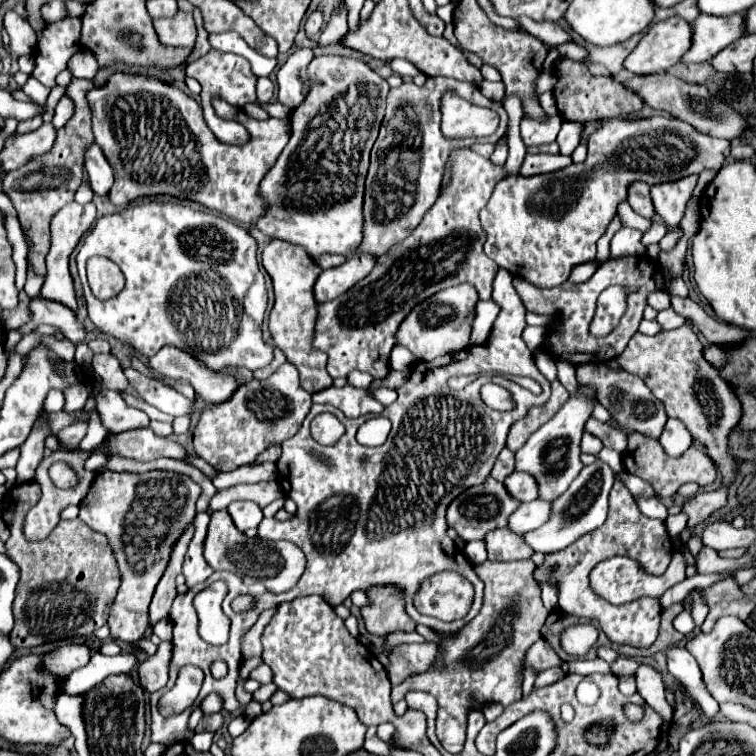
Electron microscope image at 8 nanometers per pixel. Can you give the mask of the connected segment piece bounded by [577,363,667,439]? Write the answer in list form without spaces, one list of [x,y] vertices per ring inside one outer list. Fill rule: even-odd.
[[[587,363],[587,365],[577,367],[577,381],[583,385],[589,385],[589,387],[595,387],[599,391],[599,403],[613,413],[613,419],[619,423],[619,427],[635,429],[643,435],[659,439],[659,435],[667,423],[667,413],[665,413],[663,403],[651,393],[651,389],[645,385],[643,379],[639,379],[637,375],[631,375],[627,371],[613,371],[605,363],[601,363],[601,365]]]

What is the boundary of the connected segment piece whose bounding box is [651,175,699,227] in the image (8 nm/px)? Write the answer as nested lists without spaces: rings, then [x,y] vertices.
[[[689,175],[679,181],[661,183],[661,185],[651,187],[655,211],[669,227],[679,227],[679,223],[685,215],[685,205],[689,201],[689,197],[693,195],[697,179],[699,179],[697,175]]]

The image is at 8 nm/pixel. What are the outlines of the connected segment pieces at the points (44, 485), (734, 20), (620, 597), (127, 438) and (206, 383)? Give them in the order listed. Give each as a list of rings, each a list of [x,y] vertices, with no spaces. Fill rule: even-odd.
[[[99,445],[99,447],[95,447],[93,451],[85,451],[83,455],[77,455],[77,453],[53,453],[53,455],[45,457],[45,459],[39,463],[39,467],[37,467],[37,471],[35,471],[35,481],[39,481],[41,491],[43,491],[43,497],[41,497],[39,503],[37,503],[35,507],[31,507],[29,513],[25,515],[25,525],[23,525],[23,535],[25,535],[25,539],[29,539],[29,541],[43,541],[43,539],[47,539],[49,533],[57,527],[61,511],[63,511],[67,505],[79,505],[79,503],[87,497],[89,487],[91,487],[91,483],[93,483],[93,479],[95,479],[95,473],[93,473],[93,471],[85,471],[85,461],[87,461],[93,453],[105,453],[105,451],[107,451],[107,447],[105,447],[105,445]],[[55,461],[71,461],[71,463],[75,463],[75,467],[77,467],[75,473],[79,475],[79,485],[77,485],[77,487],[57,489],[57,487],[51,483],[49,467],[51,467]]]
[[[699,15],[693,23],[693,45],[691,51],[681,59],[683,63],[705,63],[711,61],[721,49],[729,43],[745,35],[745,21],[743,15],[731,17],[713,17],[713,15]]]
[[[681,551],[673,553],[673,559],[671,559],[667,571],[661,577],[643,575],[643,571],[639,571],[639,567],[635,567],[633,561],[629,561],[625,557],[605,559],[599,565],[595,565],[595,569],[591,571],[591,587],[597,591],[597,595],[605,597],[613,605],[625,605],[625,603],[631,603],[641,597],[661,597],[669,587],[677,585],[683,579],[685,579],[685,561],[683,561]]]
[[[151,429],[109,435],[103,443],[111,447],[109,455],[119,453],[123,457],[137,459],[137,461],[151,461],[157,457],[171,457],[171,459],[185,461],[189,457],[183,445],[179,445],[173,439],[161,439]]]
[[[175,345],[161,347],[161,351],[149,359],[149,367],[167,379],[191,383],[195,393],[207,405],[225,403],[239,389],[235,375],[217,373],[191,353],[181,351]]]

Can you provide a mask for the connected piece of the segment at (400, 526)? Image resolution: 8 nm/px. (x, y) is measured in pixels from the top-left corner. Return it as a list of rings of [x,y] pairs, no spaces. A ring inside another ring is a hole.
[[[435,367],[423,373],[419,385],[401,385],[397,389],[399,395],[397,401],[381,411],[381,415],[393,423],[393,429],[389,433],[389,439],[377,449],[361,449],[361,445],[355,439],[355,433],[359,425],[365,423],[365,417],[347,419],[339,409],[331,405],[311,407],[301,429],[291,439],[281,443],[283,451],[277,461],[277,473],[281,477],[277,479],[277,483],[283,487],[283,493],[287,493],[287,497],[291,497],[297,503],[297,513],[287,521],[263,519],[259,523],[261,539],[285,539],[295,543],[305,553],[307,557],[305,573],[301,575],[295,589],[285,593],[271,593],[271,591],[249,591],[237,575],[231,575],[227,571],[215,571],[211,579],[207,579],[207,583],[201,583],[199,587],[191,587],[185,595],[177,595],[169,611],[169,621],[173,623],[173,659],[169,667],[169,683],[165,689],[173,687],[175,673],[183,665],[195,665],[204,673],[197,703],[201,703],[209,694],[217,693],[223,697],[224,710],[229,712],[241,710],[243,715],[251,720],[261,715],[261,703],[250,701],[243,708],[236,698],[235,691],[241,667],[241,639],[257,621],[261,611],[279,607],[283,601],[291,601],[303,595],[321,595],[329,605],[339,605],[353,591],[369,591],[371,587],[391,585],[403,593],[405,609],[415,623],[425,623],[427,627],[435,627],[435,619],[423,617],[413,609],[412,597],[419,589],[419,579],[425,579],[427,575],[445,569],[453,569],[473,583],[475,593],[469,611],[479,613],[479,607],[483,605],[483,581],[475,575],[473,565],[463,555],[463,551],[457,551],[455,543],[447,537],[445,511],[449,503],[455,499],[455,495],[461,495],[461,491],[465,491],[467,487],[479,485],[489,477],[497,455],[505,447],[511,425],[523,419],[531,407],[545,405],[551,389],[549,383],[545,383],[541,395],[533,395],[531,391],[519,387],[517,383],[505,377],[485,375],[465,387],[465,391],[471,391],[471,403],[465,401],[463,405],[461,401],[465,399],[465,395],[457,391],[453,393],[447,387],[449,377],[451,375],[447,369],[443,371]],[[487,381],[509,389],[517,403],[517,409],[509,413],[499,413],[483,405],[479,397],[479,389]],[[433,395],[443,399],[443,417],[441,415],[429,417],[429,425],[423,425],[421,419],[427,423],[427,417],[423,415],[421,401]],[[319,413],[333,413],[345,425],[343,437],[331,447],[319,445],[311,437],[309,425]],[[401,427],[405,437],[403,437],[403,447],[397,447],[395,437],[399,435]],[[311,449],[327,455],[333,465],[331,467],[321,465],[311,455]],[[215,581],[225,581],[229,585],[229,593],[223,605],[227,617],[231,619],[229,645],[206,644],[198,634],[199,622],[193,609],[193,597]],[[243,593],[257,595],[255,607],[247,613],[233,613],[231,601]],[[217,659],[223,659],[229,665],[227,676],[219,680],[215,679],[210,671],[211,663]]]

